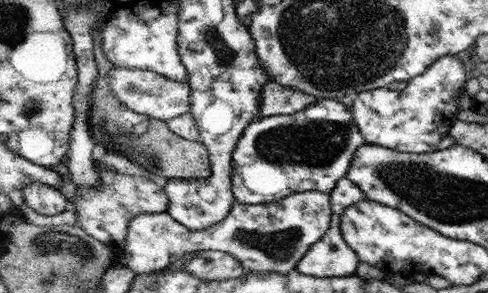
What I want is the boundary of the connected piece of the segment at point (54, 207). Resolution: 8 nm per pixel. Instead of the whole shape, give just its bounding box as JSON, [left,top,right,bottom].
[24,183,68,215]

